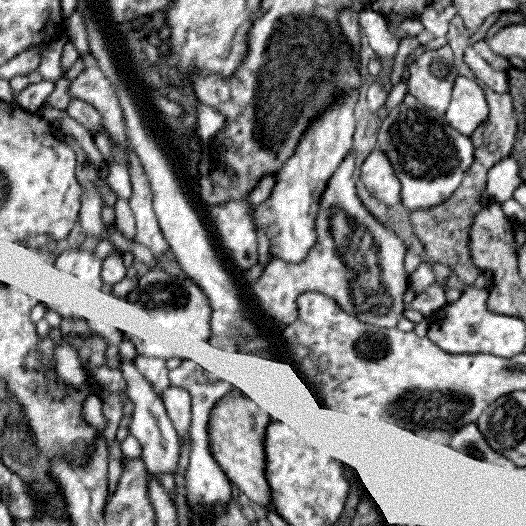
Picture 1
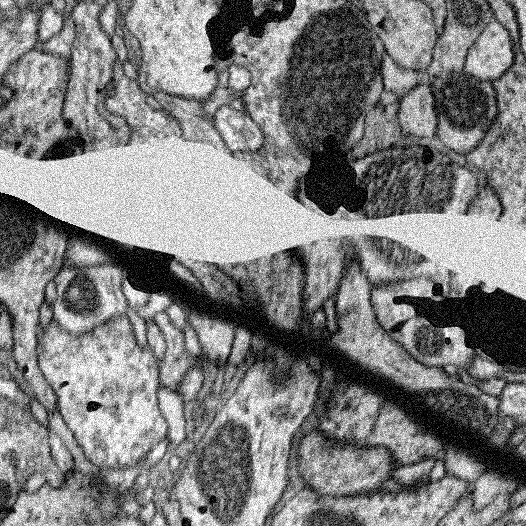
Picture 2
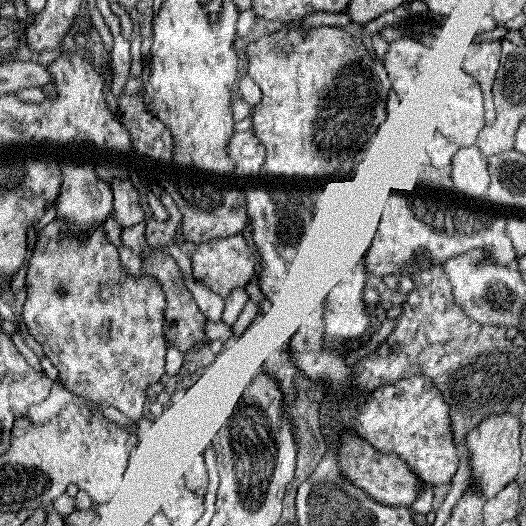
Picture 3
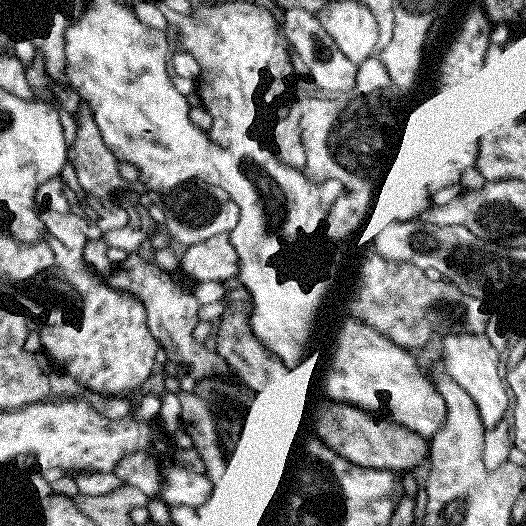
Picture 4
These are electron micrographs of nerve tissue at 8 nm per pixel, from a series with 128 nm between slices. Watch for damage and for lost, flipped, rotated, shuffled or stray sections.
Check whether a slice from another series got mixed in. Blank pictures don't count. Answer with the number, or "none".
none

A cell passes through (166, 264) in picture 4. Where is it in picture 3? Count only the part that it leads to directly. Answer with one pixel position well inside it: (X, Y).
(158, 235)

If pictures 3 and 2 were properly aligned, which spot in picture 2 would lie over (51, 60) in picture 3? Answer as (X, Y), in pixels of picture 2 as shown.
(26, 57)

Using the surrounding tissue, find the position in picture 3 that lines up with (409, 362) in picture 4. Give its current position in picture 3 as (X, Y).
(459, 420)

